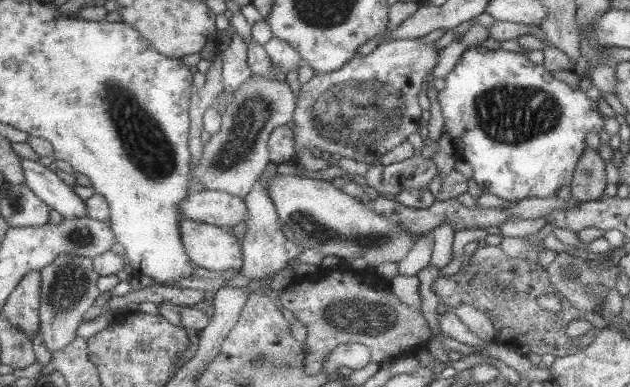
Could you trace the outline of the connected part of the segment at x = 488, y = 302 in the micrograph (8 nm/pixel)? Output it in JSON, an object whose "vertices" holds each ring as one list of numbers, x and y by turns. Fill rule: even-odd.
{"vertices":[[499,245,476,247,470,256,464,257,464,268,450,276,440,275,433,283,434,292,440,302,451,308,457,304,472,305,484,313,493,324,491,342,508,350,527,356,528,354,551,354,554,357,568,356,584,350,595,337,593,331,571,338,566,335,566,326,572,320,590,319,595,330,606,327,598,314,575,309,566,298,559,294,550,282,549,274,538,265,526,260,508,258],[545,294,554,294,560,299,558,312,547,311,538,303,537,298]]}

